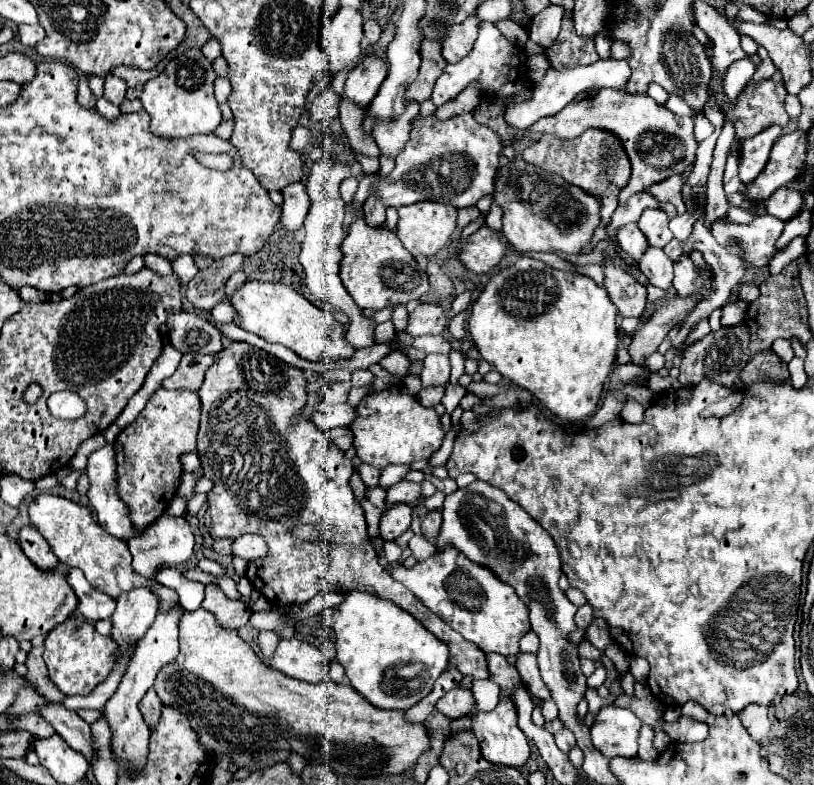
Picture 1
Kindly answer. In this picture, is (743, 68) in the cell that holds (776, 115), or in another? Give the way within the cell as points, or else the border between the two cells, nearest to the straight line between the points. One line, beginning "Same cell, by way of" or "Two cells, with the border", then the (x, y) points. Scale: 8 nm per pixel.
Two cells, with the border (723, 91), (726, 95), (726, 104), (734, 108), (739, 95), (750, 82)

